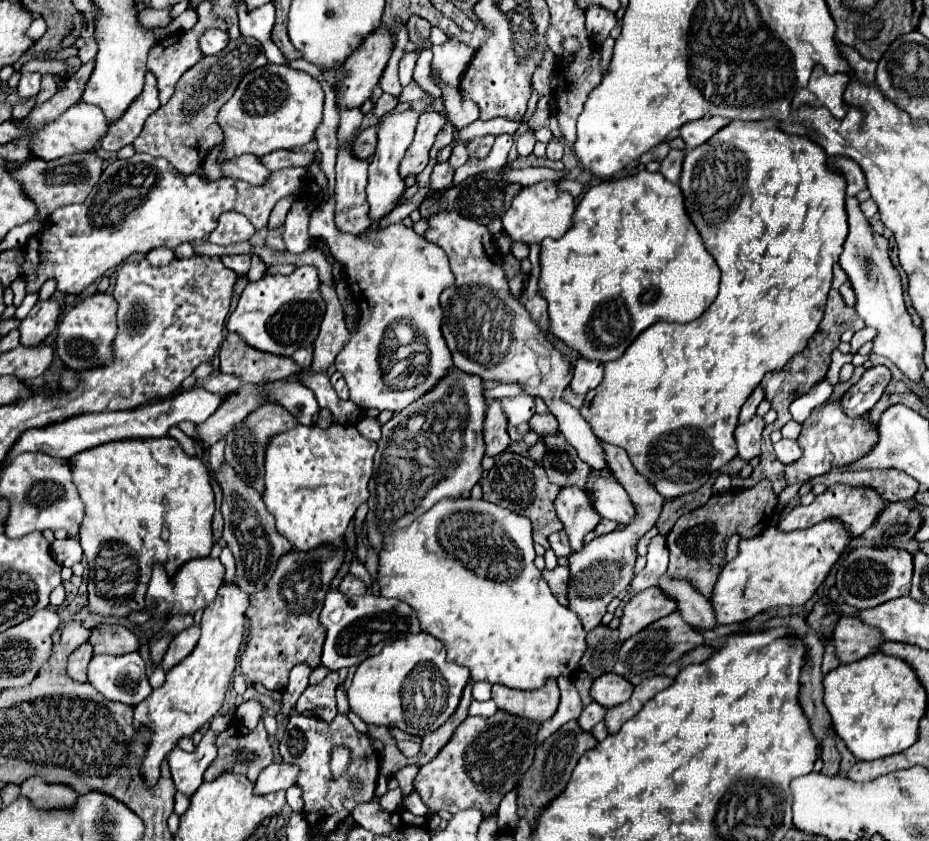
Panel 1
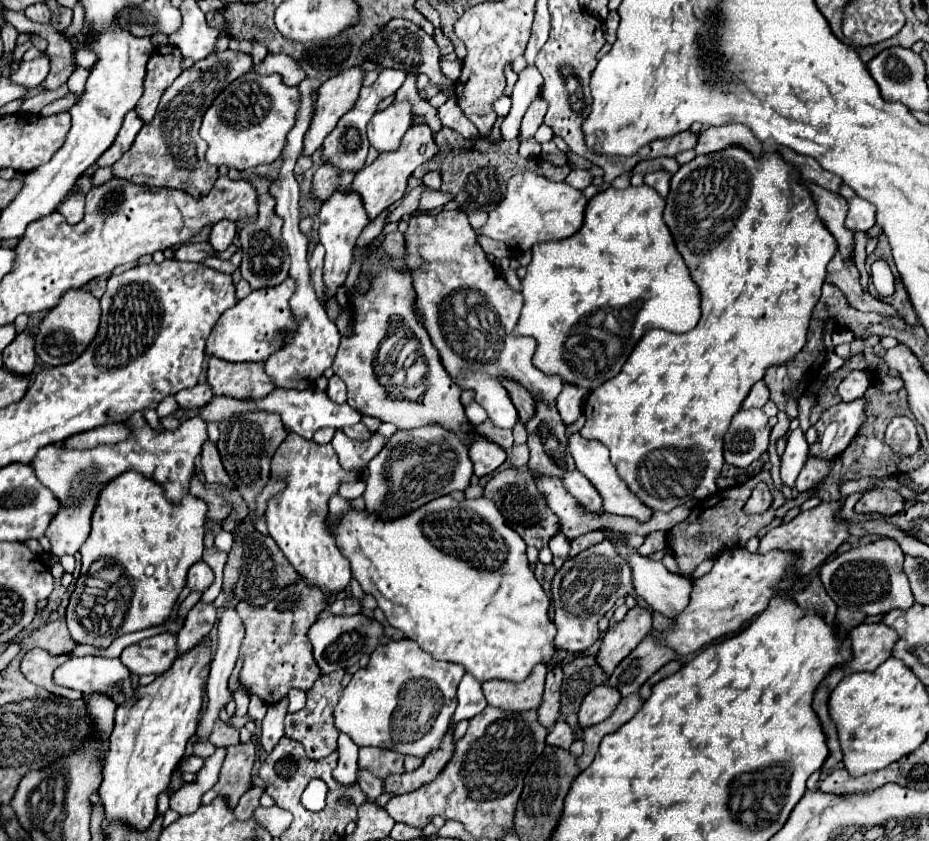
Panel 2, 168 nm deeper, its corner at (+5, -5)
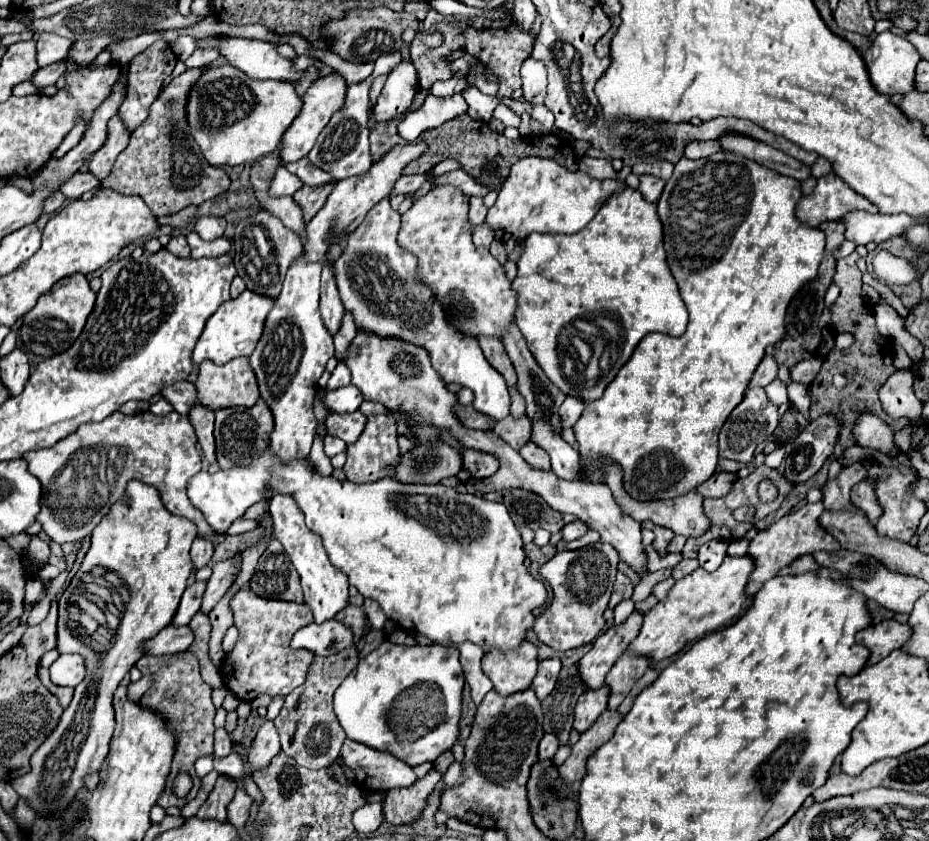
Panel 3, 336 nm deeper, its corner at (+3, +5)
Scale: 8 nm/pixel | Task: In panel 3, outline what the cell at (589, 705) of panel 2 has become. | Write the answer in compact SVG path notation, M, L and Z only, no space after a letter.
M603 685L599 689L587 689L575 705L573 727L579 733L587 731L595 723L595 719L607 709L607 701L609 701L609 685Z

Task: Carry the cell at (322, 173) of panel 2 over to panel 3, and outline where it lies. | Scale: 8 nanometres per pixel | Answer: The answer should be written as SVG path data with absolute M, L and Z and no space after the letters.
M303 185L295 195L293 199L297 201L297 205L303 209L303 217L305 221L313 219L313 215L325 205L329 193L333 191L333 185L321 185L321 187L307 187Z

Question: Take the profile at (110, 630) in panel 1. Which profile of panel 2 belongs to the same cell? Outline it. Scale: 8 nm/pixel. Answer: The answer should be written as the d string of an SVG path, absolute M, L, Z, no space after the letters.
M155 635L137 645L127 647L121 653L121 663L133 675L161 675L177 659L177 637L175 635Z

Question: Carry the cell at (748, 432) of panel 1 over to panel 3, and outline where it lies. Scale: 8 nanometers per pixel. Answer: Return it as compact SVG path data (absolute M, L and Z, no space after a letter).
M749 389L745 393L743 401L733 409L729 419L721 427L721 433L719 433L719 455L725 457L725 459L751 463L757 445L765 443L773 435L777 423L779 423L777 407L773 403L769 403L765 391L763 389Z

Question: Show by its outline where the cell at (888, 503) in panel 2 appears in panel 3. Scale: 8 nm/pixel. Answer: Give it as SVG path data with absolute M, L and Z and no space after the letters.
M861 481L861 483L857 483L857 485L851 489L851 501L853 501L853 505L857 505L859 509L865 511L865 515L867 515L867 519L869 519L871 523L875 523L875 521L881 517L881 513L883 513L881 503L877 501L875 489L873 489L873 485L867 483L867 481Z

